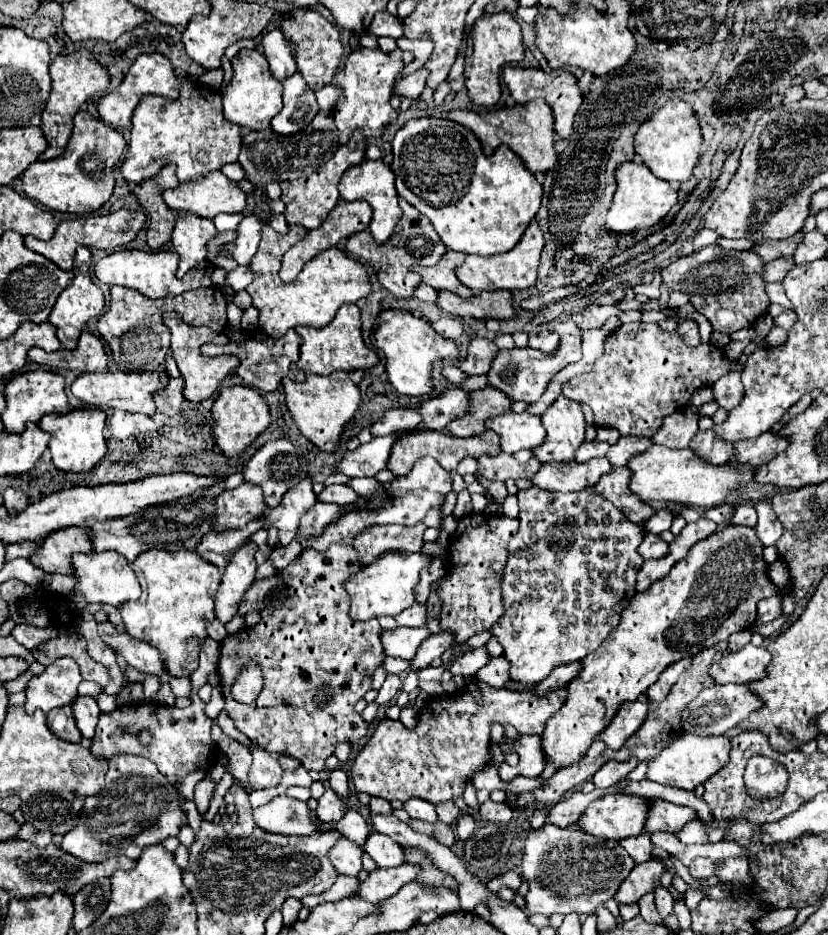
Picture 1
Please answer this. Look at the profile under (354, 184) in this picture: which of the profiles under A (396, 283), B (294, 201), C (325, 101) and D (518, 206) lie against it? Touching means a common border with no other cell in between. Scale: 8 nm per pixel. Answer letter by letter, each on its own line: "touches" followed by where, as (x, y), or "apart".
A: touches (394, 227)
B: touches (342, 176)
C: apart
D: touches (394, 181)

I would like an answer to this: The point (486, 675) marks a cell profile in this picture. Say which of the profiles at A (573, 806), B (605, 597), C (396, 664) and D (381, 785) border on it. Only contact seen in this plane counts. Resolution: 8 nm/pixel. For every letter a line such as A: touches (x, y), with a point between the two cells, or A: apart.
A: apart
B: touches (509, 666)
C: apart
D: touches (489, 684)

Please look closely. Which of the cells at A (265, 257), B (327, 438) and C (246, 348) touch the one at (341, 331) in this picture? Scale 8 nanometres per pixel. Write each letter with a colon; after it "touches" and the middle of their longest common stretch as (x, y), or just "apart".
A: touches (329, 322)
B: touches (327, 374)
C: touches (300, 345)

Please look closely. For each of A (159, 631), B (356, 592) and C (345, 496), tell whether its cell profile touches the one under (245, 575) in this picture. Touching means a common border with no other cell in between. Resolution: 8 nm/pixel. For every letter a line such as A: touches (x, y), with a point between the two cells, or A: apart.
A: touches (216, 593)
B: apart
C: apart

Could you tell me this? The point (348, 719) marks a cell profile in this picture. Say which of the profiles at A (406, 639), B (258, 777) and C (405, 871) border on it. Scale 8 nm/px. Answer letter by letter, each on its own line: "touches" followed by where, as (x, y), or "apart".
A: touches (381, 642)
B: touches (263, 748)
C: apart

